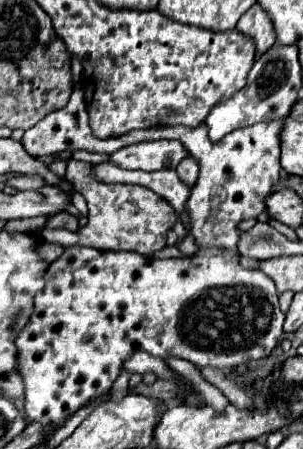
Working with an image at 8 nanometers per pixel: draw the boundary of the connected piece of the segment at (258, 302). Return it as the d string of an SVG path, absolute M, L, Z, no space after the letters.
M75 88L71 100L65 108L47 114L39 124L25 130L23 146L33 158L49 156L63 150L89 150L113 154L121 146L157 140L157 138L177 138L185 144L191 156L199 162L199 178L187 200L187 210L191 216L191 234L201 246L195 258L169 258L169 260L147 260L137 252L113 252L97 250L87 246L65 248L63 256L55 260L45 274L45 288L35 296L35 312L31 322L21 330L17 342L19 366L17 372L25 382L25 412L29 422L41 422L43 426L61 426L63 420L77 412L79 406L89 402L93 396L107 392L121 372L121 364L135 350L149 352L151 356L175 356L203 366L213 366L219 370L231 370L239 364L267 358L283 336L283 312L279 310L277 290L271 278L263 272L251 272L239 266L237 240L241 232L237 224L245 218L255 218L265 210L263 198L271 192L273 184L279 180L279 154L281 142L279 134L283 130L285 118L275 122L263 122L247 126L227 134L219 142L211 142L207 126L185 128L149 128L135 130L127 136L115 140L101 140L91 134L85 96L81 88Z

